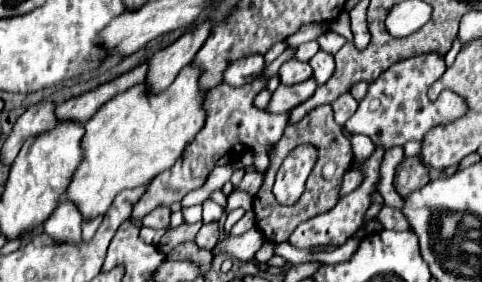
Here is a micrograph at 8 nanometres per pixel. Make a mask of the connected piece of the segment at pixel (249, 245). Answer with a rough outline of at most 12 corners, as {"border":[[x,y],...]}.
{"border":[[256,227],[228,237],[214,251],[228,251],[240,261],[254,259],[264,243]]}

